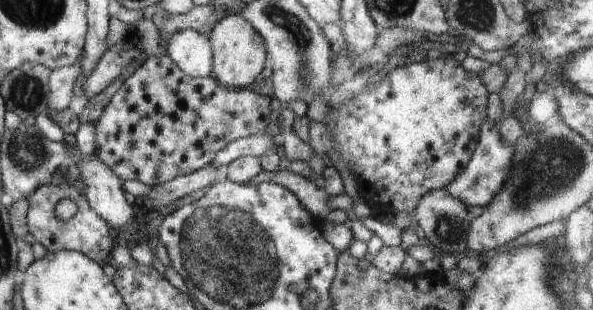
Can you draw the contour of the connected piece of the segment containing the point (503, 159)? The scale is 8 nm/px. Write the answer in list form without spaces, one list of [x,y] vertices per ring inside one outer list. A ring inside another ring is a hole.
[[[486,119],[481,125],[478,143],[468,165],[462,170],[462,173],[445,185],[444,190],[452,197],[459,199],[466,207],[479,205],[484,208],[490,205],[495,195],[503,188],[503,183],[511,172],[514,150],[513,145],[503,140],[499,124]]]

